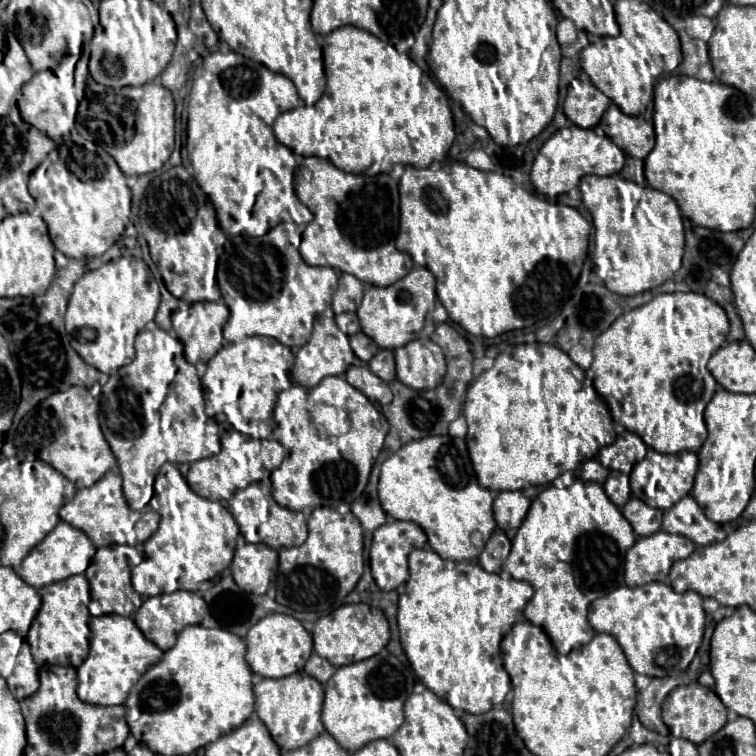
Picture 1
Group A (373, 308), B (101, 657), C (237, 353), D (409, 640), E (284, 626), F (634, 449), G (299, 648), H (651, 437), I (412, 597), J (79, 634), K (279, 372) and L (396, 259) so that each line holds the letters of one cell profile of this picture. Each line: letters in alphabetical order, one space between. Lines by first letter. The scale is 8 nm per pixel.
A
B
C K
D I
E G
F
H
J
L

